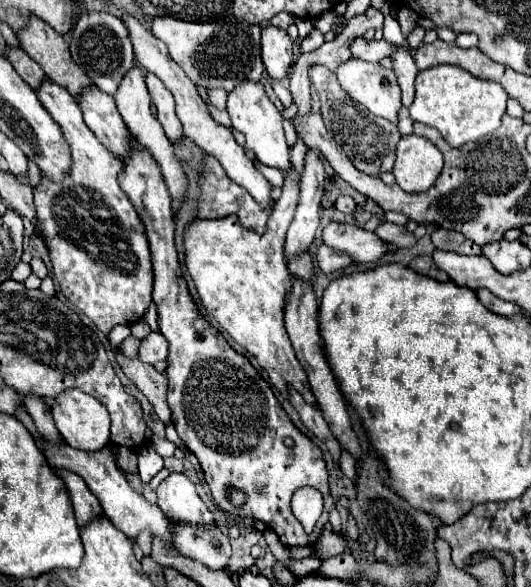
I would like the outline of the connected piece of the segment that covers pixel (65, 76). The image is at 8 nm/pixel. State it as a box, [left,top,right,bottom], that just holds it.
[18,17,94,97]

